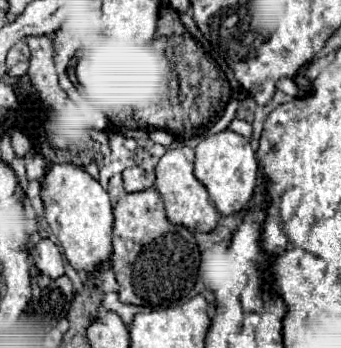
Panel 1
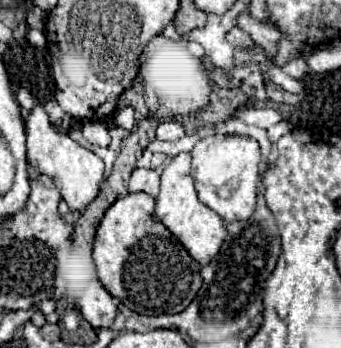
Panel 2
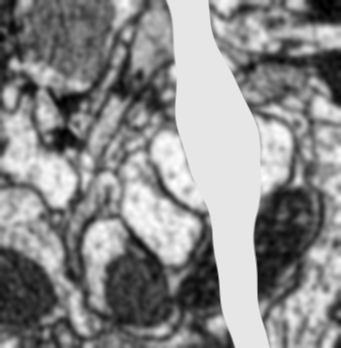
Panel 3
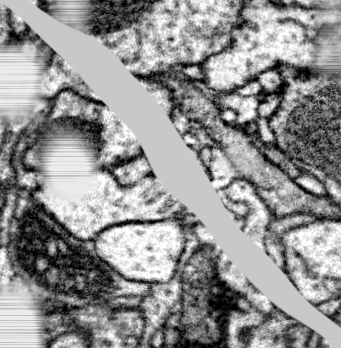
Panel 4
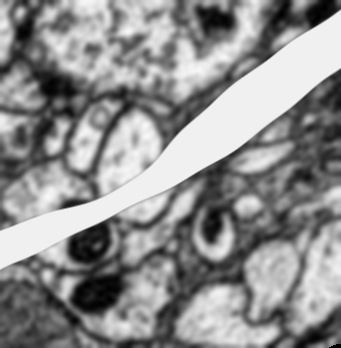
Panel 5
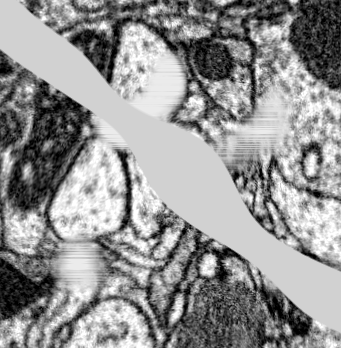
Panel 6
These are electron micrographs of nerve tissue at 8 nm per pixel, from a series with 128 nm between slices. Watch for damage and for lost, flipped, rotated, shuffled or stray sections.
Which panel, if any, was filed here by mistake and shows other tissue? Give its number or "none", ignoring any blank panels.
5

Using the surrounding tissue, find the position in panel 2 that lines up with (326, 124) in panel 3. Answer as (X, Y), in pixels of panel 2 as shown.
(301, 146)

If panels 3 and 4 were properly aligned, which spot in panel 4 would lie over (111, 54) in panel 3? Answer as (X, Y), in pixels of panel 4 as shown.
(299, 163)

